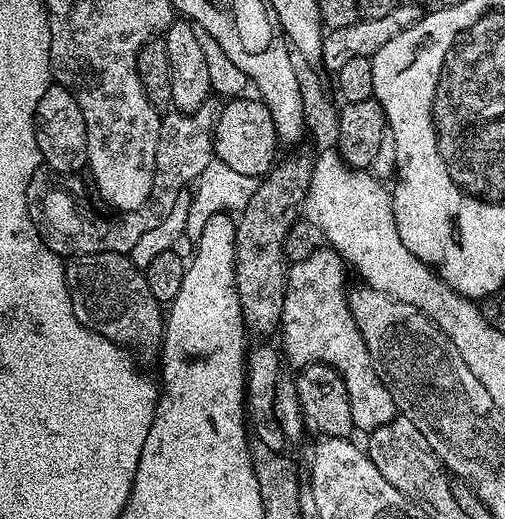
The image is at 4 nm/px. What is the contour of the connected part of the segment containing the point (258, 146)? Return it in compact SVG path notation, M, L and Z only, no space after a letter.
M231 98L220 107L215 123L214 159L225 162L238 173L262 178L275 167L275 147L280 147L281 141L273 126L273 114L269 114L263 101L258 98L247 99Z

